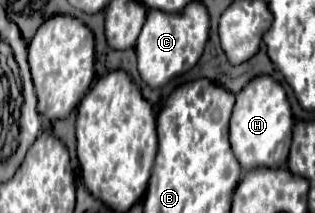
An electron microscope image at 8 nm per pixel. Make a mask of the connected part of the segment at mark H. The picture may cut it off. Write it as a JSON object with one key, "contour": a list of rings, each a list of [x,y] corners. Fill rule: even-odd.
{"contour":[[[261,75],[261,77],[255,77],[239,95],[237,95],[237,103],[235,103],[235,109],[233,109],[233,115],[231,115],[231,147],[233,147],[233,153],[237,157],[237,161],[241,163],[241,167],[245,171],[251,171],[251,169],[257,169],[257,167],[281,167],[281,161],[277,159],[277,147],[281,143],[285,143],[289,139],[291,143],[291,133],[293,133],[293,113],[291,113],[291,105],[289,105],[289,99],[287,99],[287,93],[285,89],[271,77],[267,75]]]}

